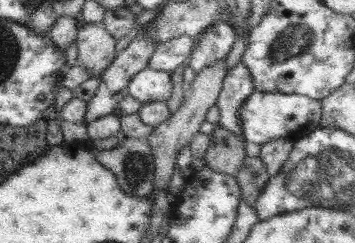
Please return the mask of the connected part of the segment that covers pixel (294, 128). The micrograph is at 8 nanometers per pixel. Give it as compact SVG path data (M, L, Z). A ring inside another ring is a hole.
M254 90L254 93L243 102L239 110L242 119L242 134L245 141L252 143L270 143L278 139L290 139L295 142L306 137L320 126L322 118L321 103L313 98L295 93L264 93Z

